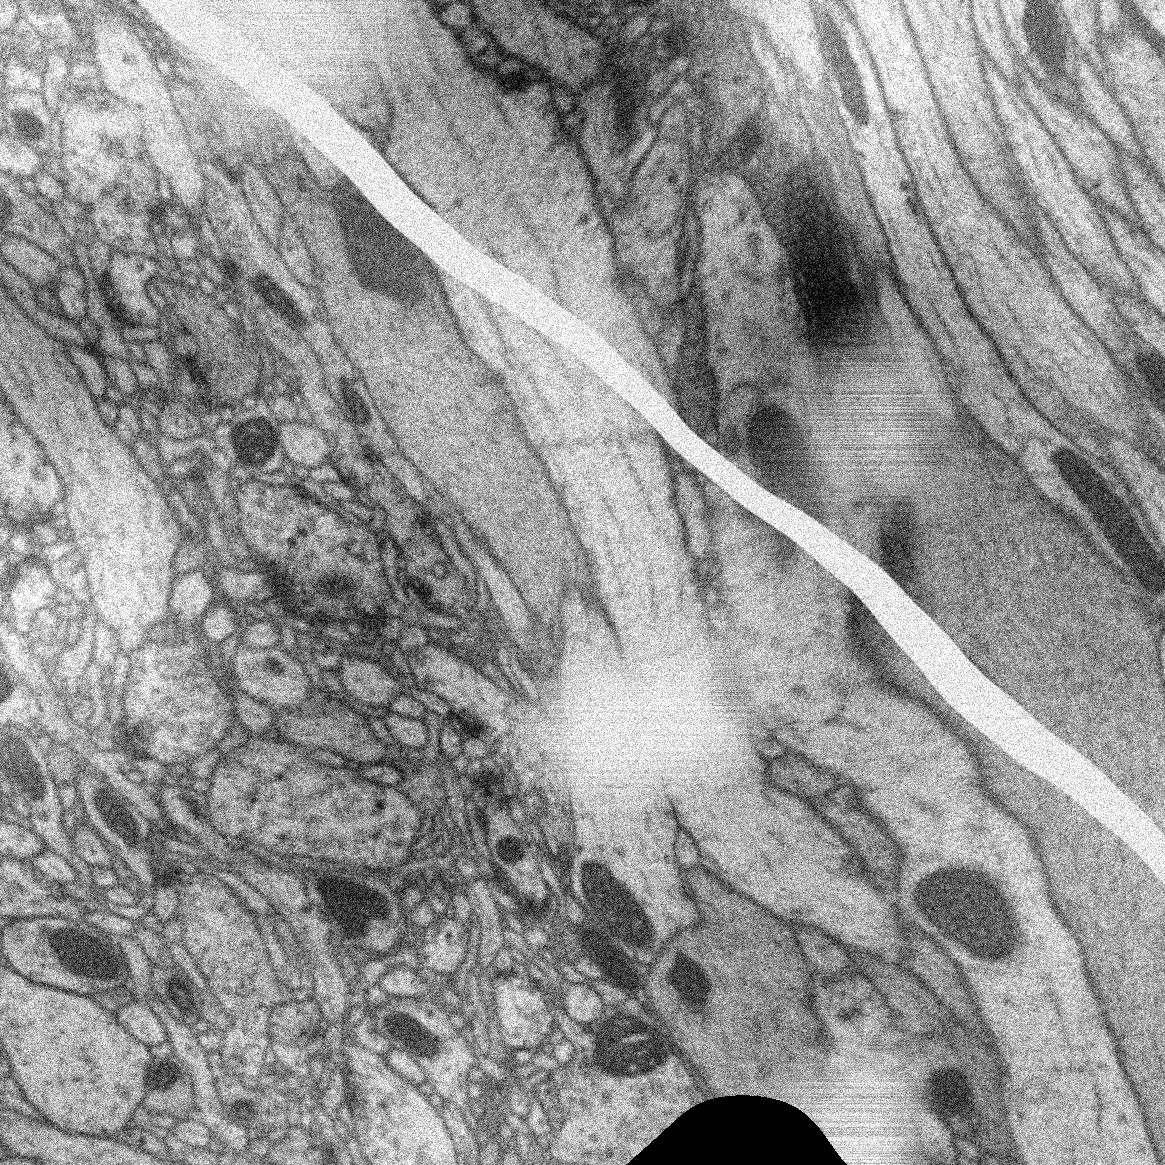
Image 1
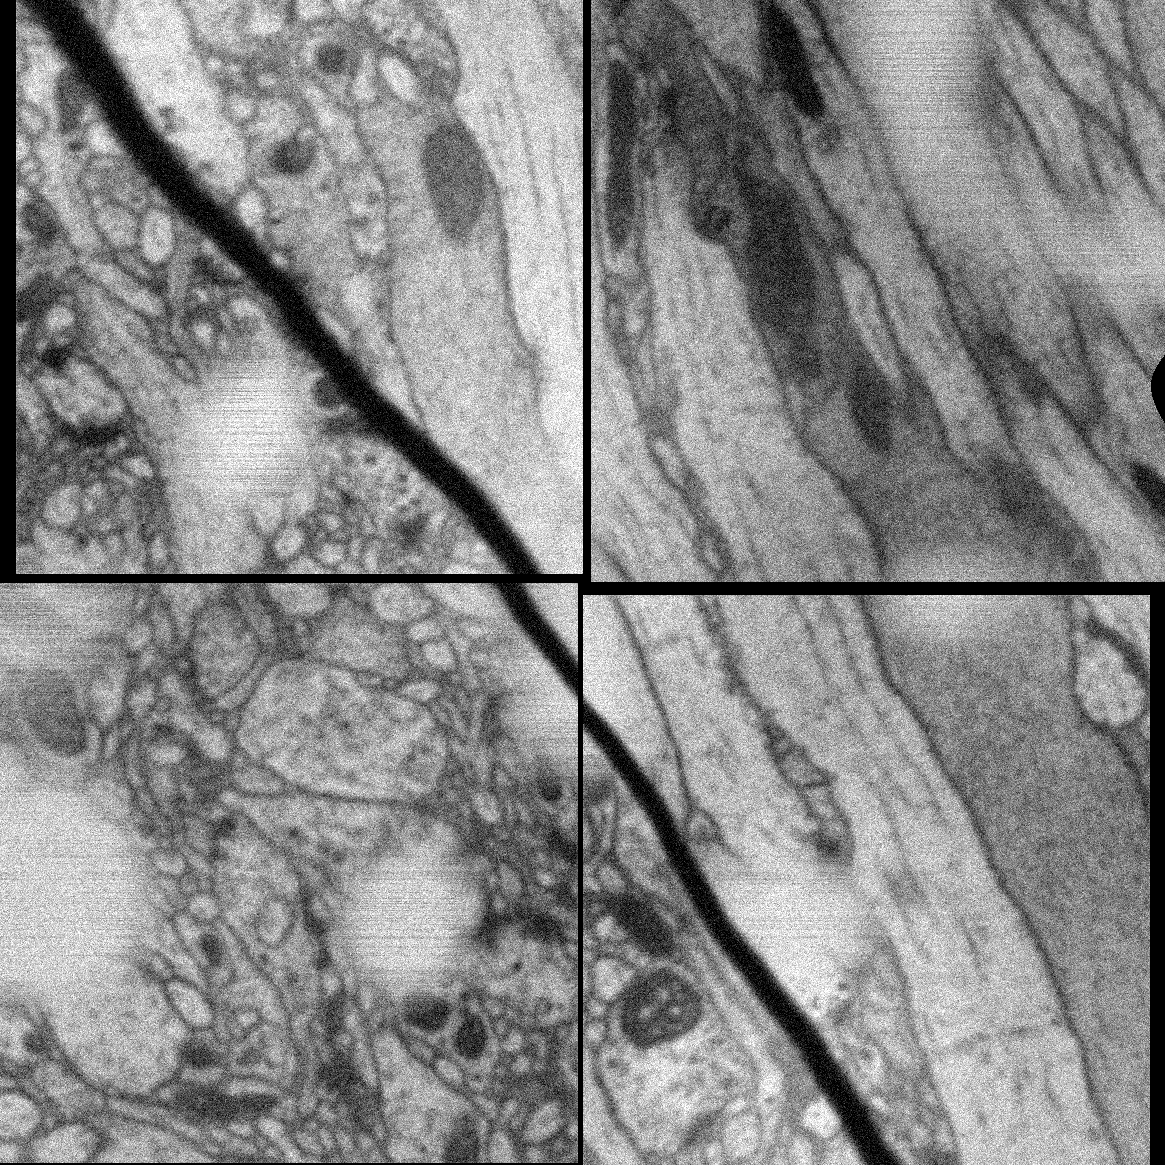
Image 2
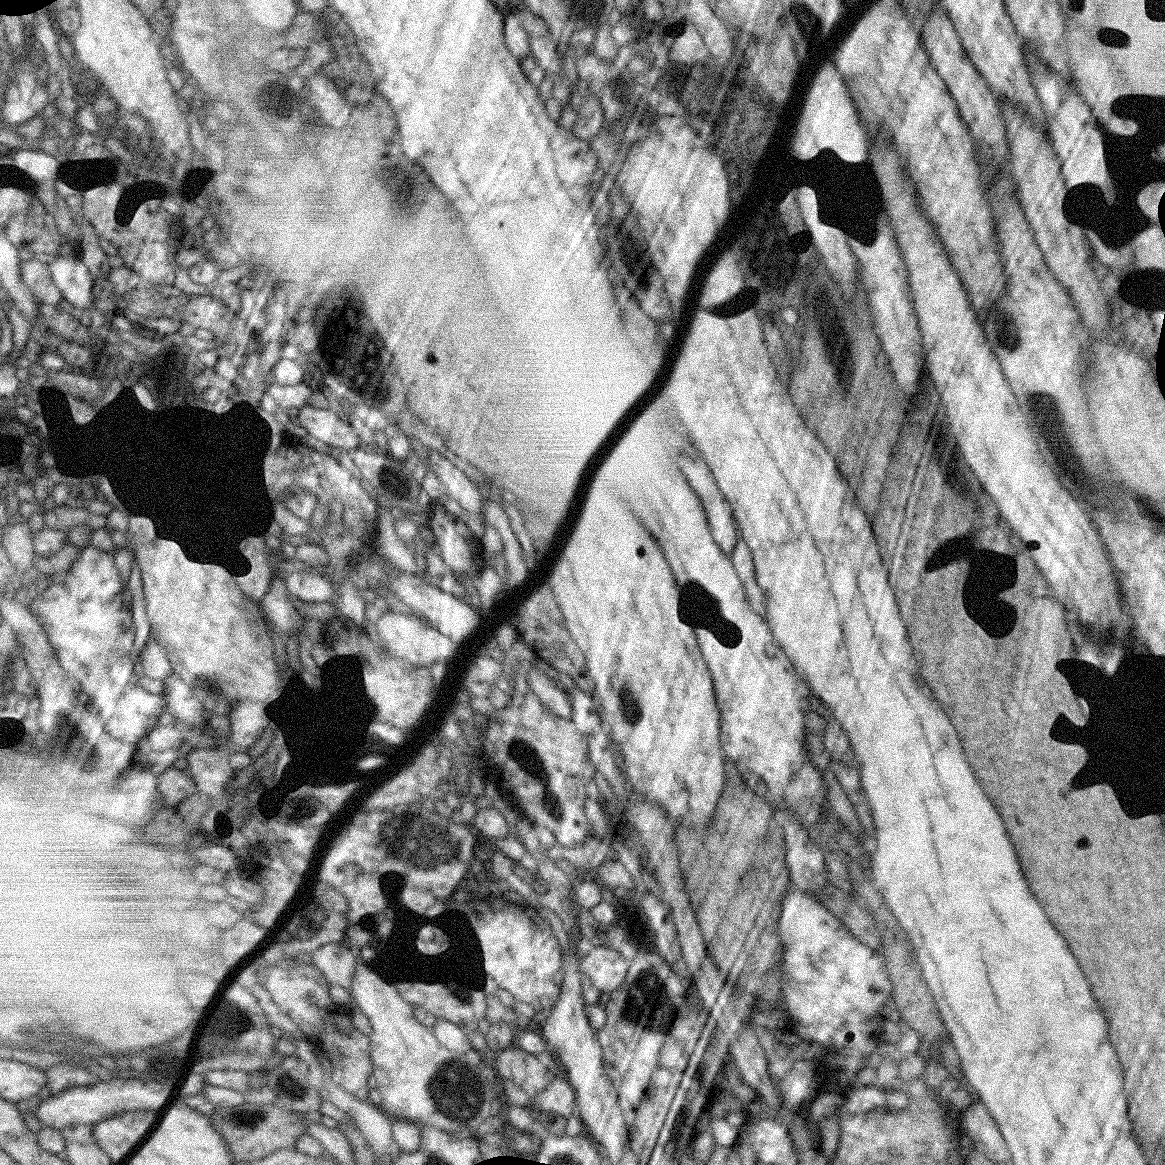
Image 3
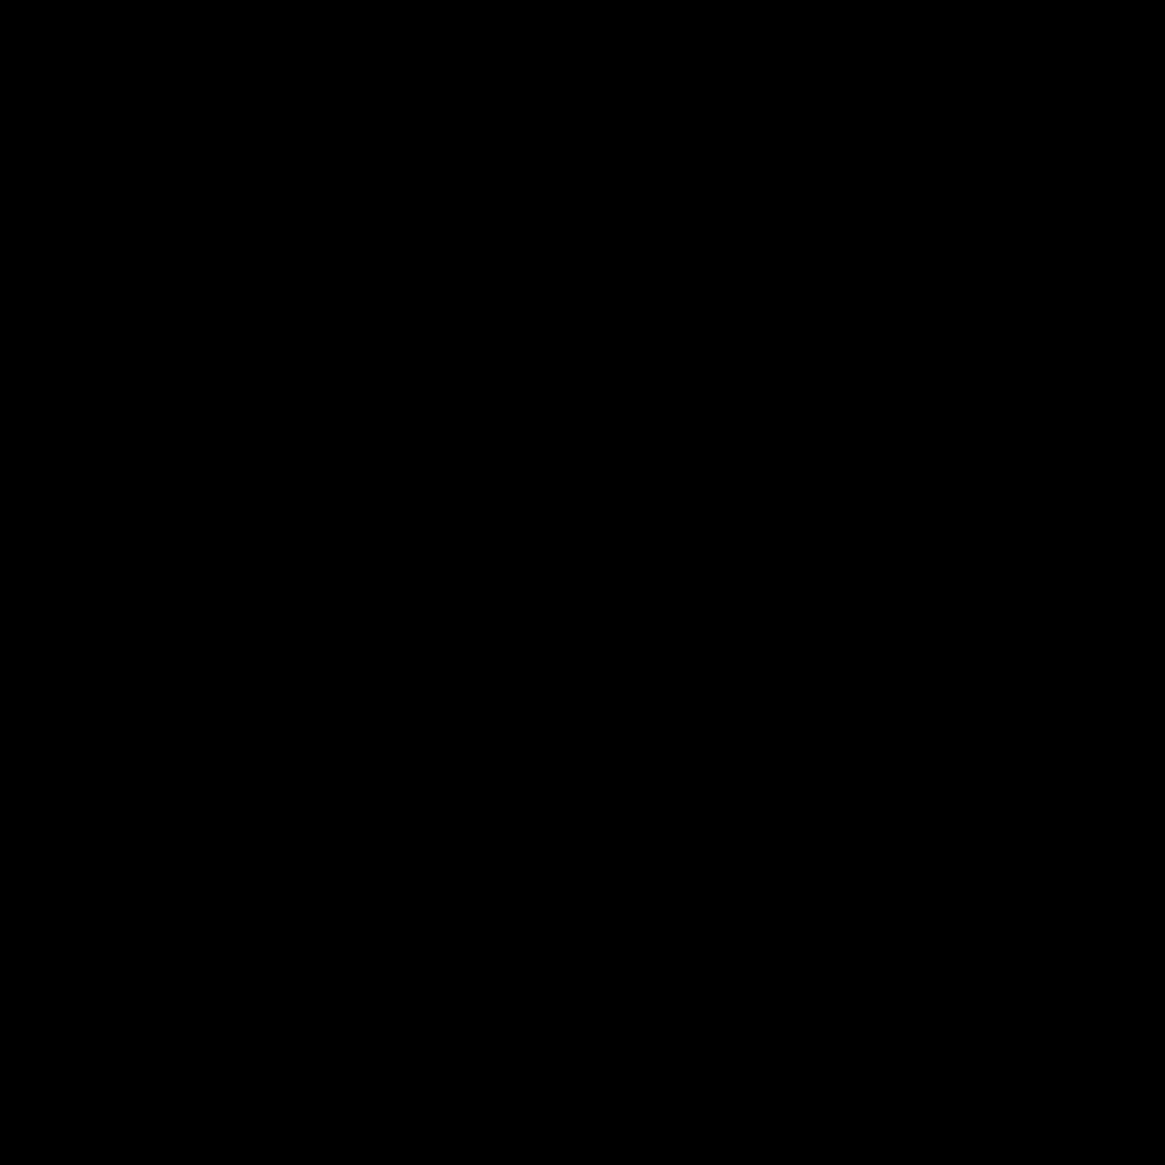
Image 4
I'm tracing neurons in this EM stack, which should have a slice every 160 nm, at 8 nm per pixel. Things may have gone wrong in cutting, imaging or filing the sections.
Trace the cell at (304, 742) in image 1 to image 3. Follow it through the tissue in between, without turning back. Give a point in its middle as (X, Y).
(394, 692)

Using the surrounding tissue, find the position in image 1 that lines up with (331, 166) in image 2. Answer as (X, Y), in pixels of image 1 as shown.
(248, 179)

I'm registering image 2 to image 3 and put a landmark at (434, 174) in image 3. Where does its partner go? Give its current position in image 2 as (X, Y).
(478, 139)

